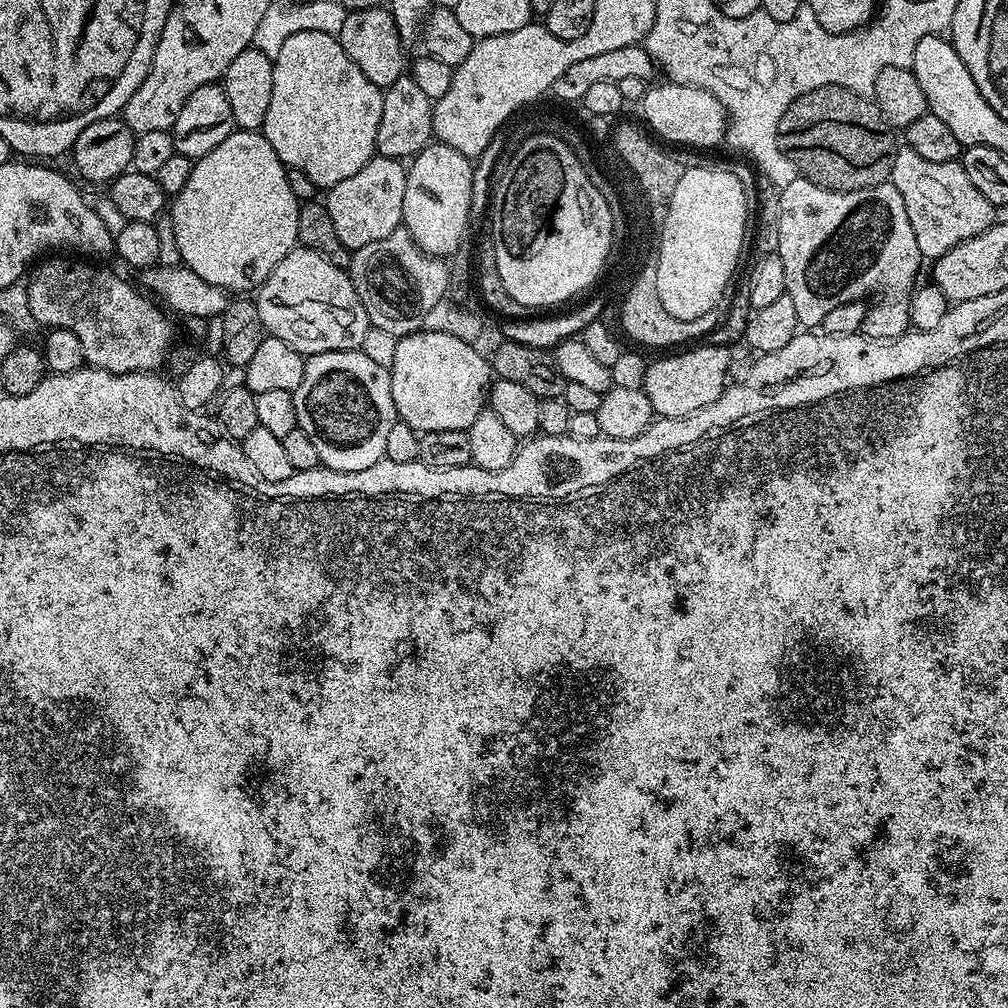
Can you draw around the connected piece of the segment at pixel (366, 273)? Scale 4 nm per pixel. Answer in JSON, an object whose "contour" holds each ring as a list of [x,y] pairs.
{"contour":[[[404,227],[394,230],[387,238],[370,242],[352,253],[352,264],[347,273],[368,315],[368,323],[378,330],[386,330],[393,338],[421,331],[426,314],[440,300],[448,288],[448,268],[439,256],[423,252]]]}

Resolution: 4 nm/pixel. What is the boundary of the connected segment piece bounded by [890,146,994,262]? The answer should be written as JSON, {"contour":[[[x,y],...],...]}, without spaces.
{"contour":[[[904,146],[897,151],[892,167],[892,179],[890,181],[902,194],[902,202],[906,202],[906,218],[910,218],[910,230],[914,230],[914,238],[918,241],[918,250],[925,261],[935,262],[946,250],[954,250],[962,242],[982,234],[994,223],[994,209],[982,193],[966,178],[966,170],[957,161],[950,162],[926,162],[922,154],[914,154],[914,150]]]}

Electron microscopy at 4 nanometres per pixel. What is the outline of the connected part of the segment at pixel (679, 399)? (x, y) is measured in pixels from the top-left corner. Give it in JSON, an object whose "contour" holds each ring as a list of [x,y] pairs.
{"contour":[[[716,344],[696,347],[700,346],[692,346],[675,354],[664,354],[661,360],[653,359],[649,363],[643,390],[646,398],[650,398],[650,406],[657,417],[689,416],[702,406],[710,406],[710,402],[717,400],[724,392],[730,380],[727,350]]]}

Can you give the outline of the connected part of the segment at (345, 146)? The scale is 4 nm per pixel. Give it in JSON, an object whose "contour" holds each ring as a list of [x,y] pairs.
{"contour":[[[302,30],[298,34],[290,34],[290,38],[286,38],[285,44],[282,45],[282,50],[278,50],[278,54],[274,57],[272,69],[274,70],[274,90],[270,90],[270,107],[266,110],[262,135],[270,142],[270,146],[274,146],[274,154],[278,154],[285,169],[302,170],[302,174],[306,174],[306,178],[310,178],[310,182],[314,182],[320,190],[332,188],[338,182],[358,174],[358,170],[362,170],[362,166],[366,166],[366,162],[370,162],[373,156],[377,155],[375,139],[382,117],[384,96],[381,88],[374,86],[374,82],[370,82],[370,78],[366,78],[366,74],[362,74],[362,70],[358,70],[354,62],[350,62],[350,54],[342,50],[337,37],[326,34],[322,30]]]}

